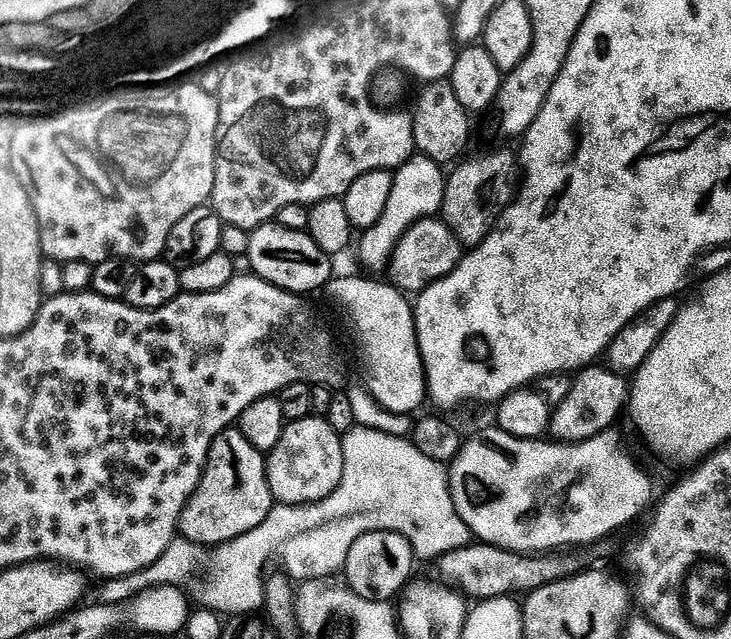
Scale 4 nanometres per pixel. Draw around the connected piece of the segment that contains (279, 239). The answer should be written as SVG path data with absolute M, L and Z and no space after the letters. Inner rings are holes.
M264 224L248 236L248 264L253 273L287 292L310 294L325 287L334 276L332 264L307 231L295 232L280 224Z

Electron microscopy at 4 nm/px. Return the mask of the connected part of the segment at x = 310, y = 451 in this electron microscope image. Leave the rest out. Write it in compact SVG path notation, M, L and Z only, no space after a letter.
M306 414L300 420L288 420L278 446L267 453L268 489L277 505L313 504L327 498L340 484L344 473L342 442L339 433L336 434L324 420L327 419L312 414Z

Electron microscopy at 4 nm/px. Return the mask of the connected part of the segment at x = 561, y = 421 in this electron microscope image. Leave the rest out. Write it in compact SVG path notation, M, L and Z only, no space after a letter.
M589 366L575 377L572 389L564 396L564 401L551 413L552 432L557 441L578 444L581 440L593 440L595 436L607 433L608 427L625 411L629 383L607 367Z

